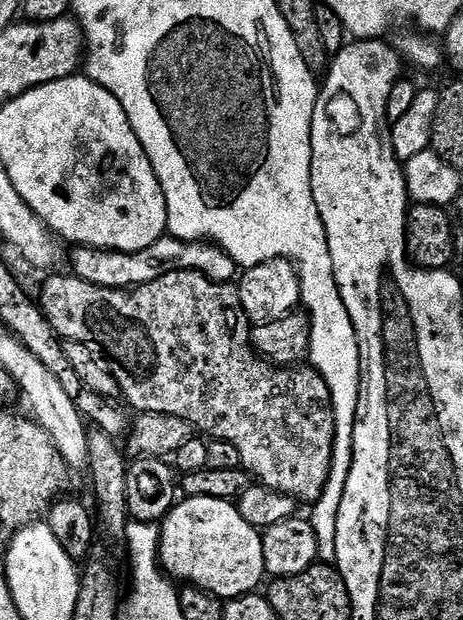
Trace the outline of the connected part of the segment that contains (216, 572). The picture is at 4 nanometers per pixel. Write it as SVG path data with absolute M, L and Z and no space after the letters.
M184 497L179 503L174 504L169 510L167 516L164 517L160 525L160 563L165 573L173 579L181 577L184 583L189 586L205 589L208 593L214 594L221 599L231 599L233 597L245 597L248 593L257 592L261 587L260 580L265 580L264 556L262 555L262 543L264 538L261 530L255 529L250 523L246 523L246 519L242 519L239 508L232 501L223 501L222 499L214 499L213 497Z

